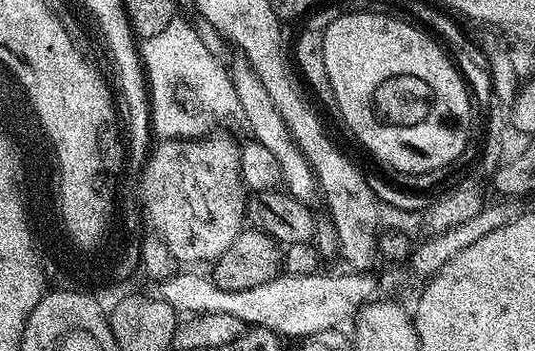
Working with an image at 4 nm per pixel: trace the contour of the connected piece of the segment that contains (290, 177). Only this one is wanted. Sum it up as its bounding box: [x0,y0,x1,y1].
[227,58,319,205]

